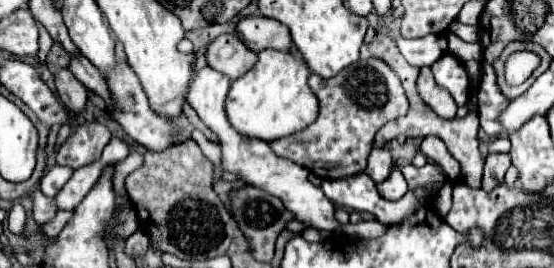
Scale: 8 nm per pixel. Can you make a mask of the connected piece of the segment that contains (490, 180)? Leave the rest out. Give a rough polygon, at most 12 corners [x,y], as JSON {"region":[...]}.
{"region":[[504,153],[488,155],[482,189],[492,191],[510,167]]}

